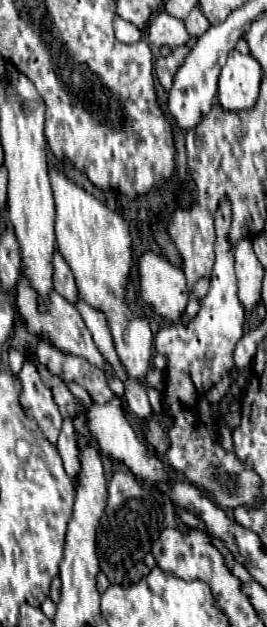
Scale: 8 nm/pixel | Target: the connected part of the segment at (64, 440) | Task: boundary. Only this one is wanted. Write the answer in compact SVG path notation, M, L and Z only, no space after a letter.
M66 418L62 422L62 428L60 428L60 436L58 436L58 452L62 456L62 462L64 462L64 470L66 474L74 480L74 476L78 474L80 470L80 464L78 464L78 448L76 448L76 436L74 436L74 428L72 428L72 420Z

